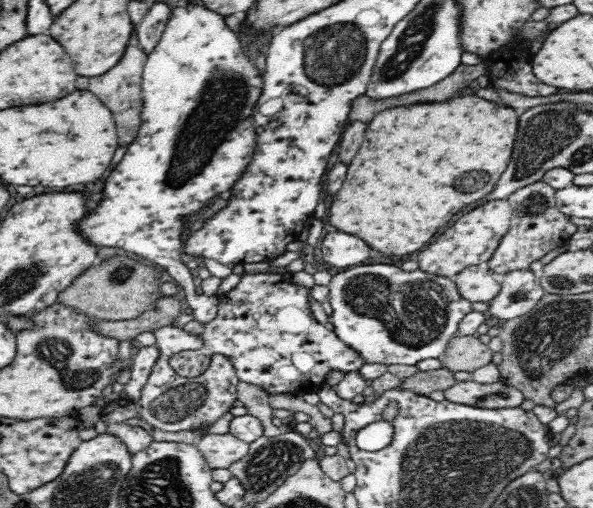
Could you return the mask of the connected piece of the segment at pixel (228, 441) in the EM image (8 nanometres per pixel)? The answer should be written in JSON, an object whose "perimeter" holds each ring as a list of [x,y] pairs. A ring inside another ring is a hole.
{"perimeter":[[[230,432],[225,434],[207,433],[196,440],[195,446],[212,469],[228,469],[231,464],[244,458],[250,448],[247,442],[239,440]]]}

